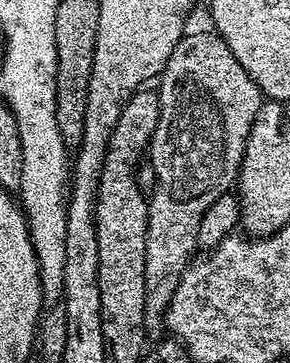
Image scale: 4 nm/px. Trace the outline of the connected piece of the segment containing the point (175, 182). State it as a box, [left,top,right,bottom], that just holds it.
[144,30,264,338]

